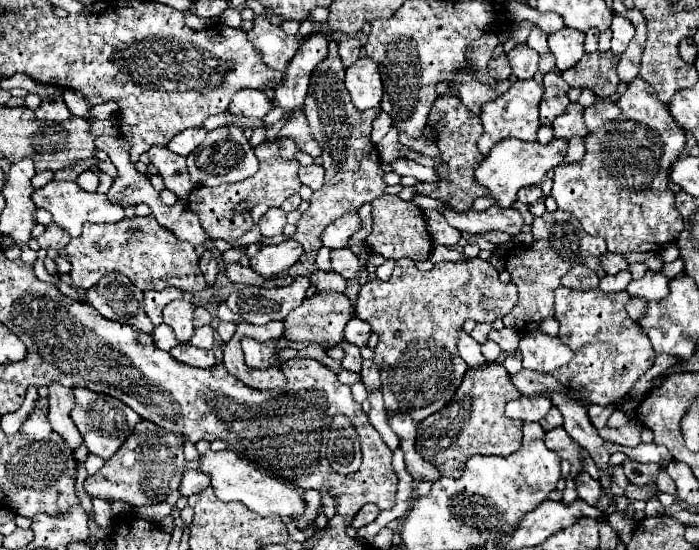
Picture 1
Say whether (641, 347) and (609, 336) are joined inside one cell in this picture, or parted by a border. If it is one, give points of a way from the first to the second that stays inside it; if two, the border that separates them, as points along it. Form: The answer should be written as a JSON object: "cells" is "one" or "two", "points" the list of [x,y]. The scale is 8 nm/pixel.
{"cells":"one","points":[[625,346]]}

